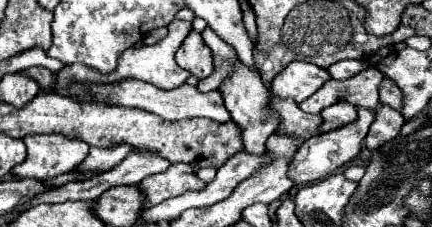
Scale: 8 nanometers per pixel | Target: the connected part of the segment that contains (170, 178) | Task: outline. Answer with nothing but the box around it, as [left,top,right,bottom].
[140,163,206,205]

